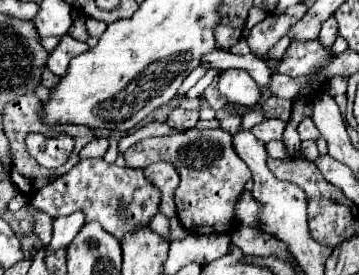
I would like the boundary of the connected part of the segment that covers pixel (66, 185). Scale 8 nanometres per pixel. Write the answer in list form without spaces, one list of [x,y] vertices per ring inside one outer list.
[[[86,158],[80,160],[68,174],[54,180],[54,184],[44,186],[30,198],[30,206],[50,214],[52,218],[68,216],[72,212],[82,210],[88,220],[96,220],[102,228],[122,242],[126,232],[134,232],[134,228],[150,226],[152,218],[158,214],[160,192],[138,168],[122,168],[116,164],[108,164],[102,158]]]

